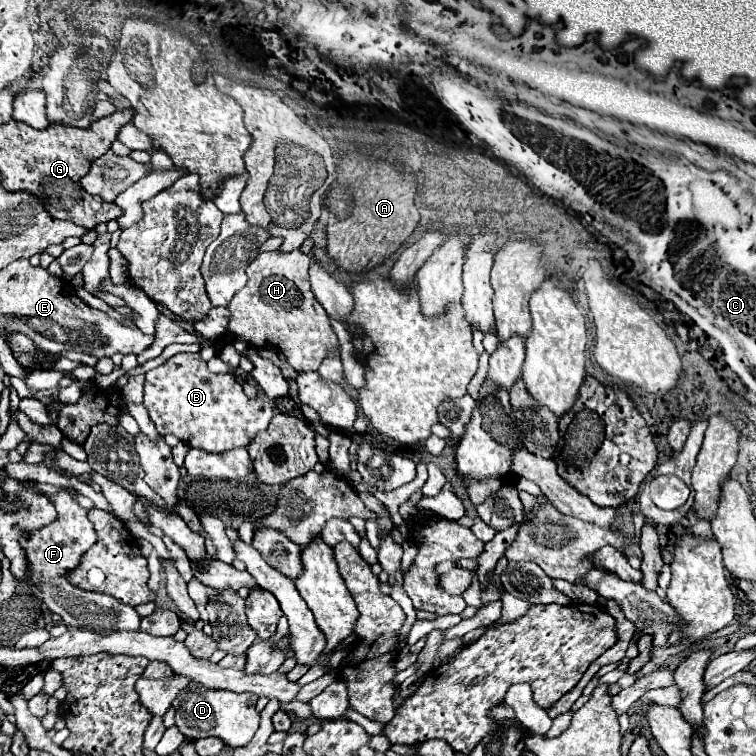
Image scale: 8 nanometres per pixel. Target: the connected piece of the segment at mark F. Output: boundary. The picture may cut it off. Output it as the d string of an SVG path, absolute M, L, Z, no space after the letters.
M58 490L56 494L48 496L50 502L54 504L58 518L42 530L34 530L30 536L22 534L22 550L26 554L28 562L28 588L34 598L46 604L46 608L54 614L58 614L66 626L72 628L84 628L84 630L94 630L98 634L112 634L122 628L126 630L138 630L140 628L140 616L136 610L128 604L118 602L114 596L102 594L102 592L92 592L92 590L82 590L66 580L66 574L82 562L82 554L96 542L96 532L92 522L88 520L88 510L84 510L74 494L70 490Z

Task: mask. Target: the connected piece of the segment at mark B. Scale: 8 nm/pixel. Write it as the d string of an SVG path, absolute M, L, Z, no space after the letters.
M176 354L162 366L146 372L144 404L158 434L174 434L190 448L226 452L248 446L274 416L274 402L248 398L232 374L212 374L198 354Z

